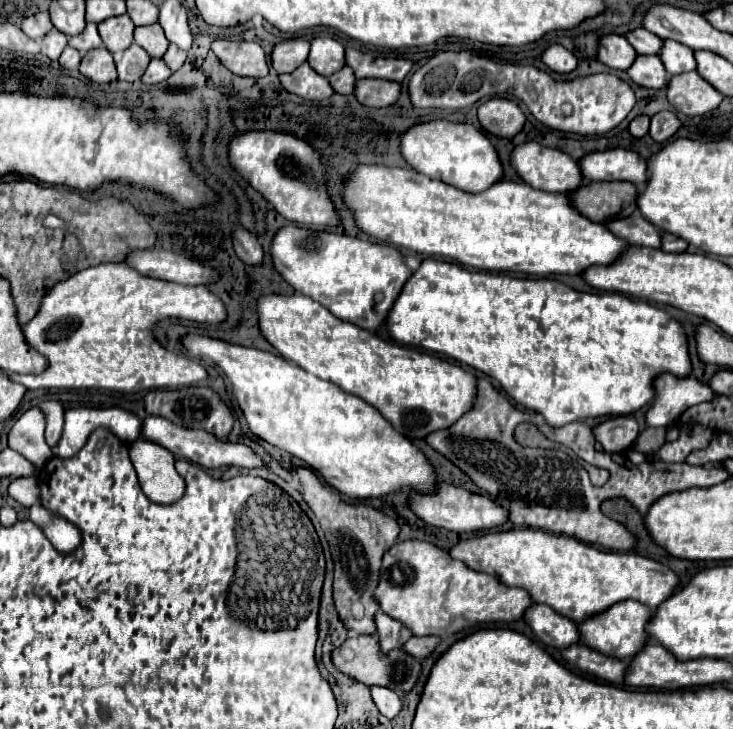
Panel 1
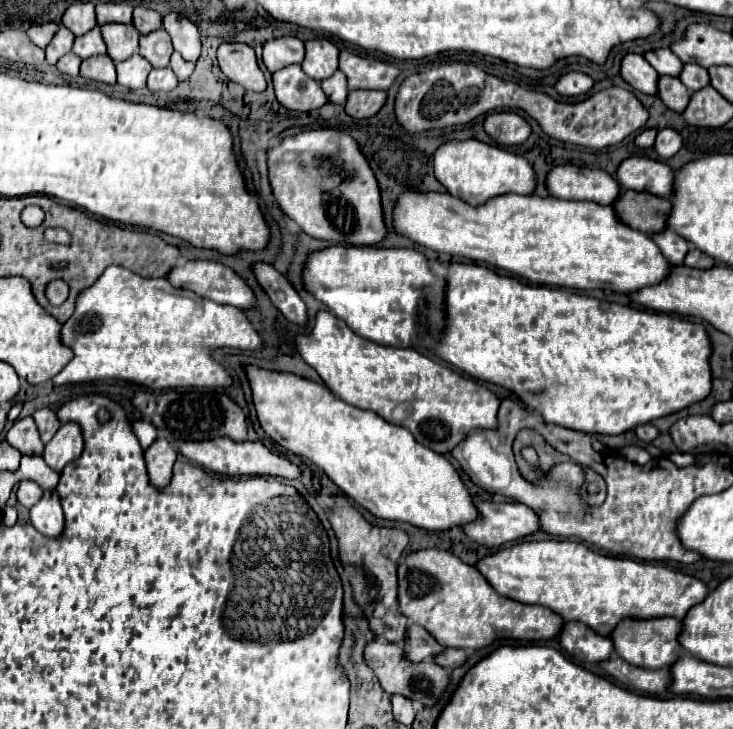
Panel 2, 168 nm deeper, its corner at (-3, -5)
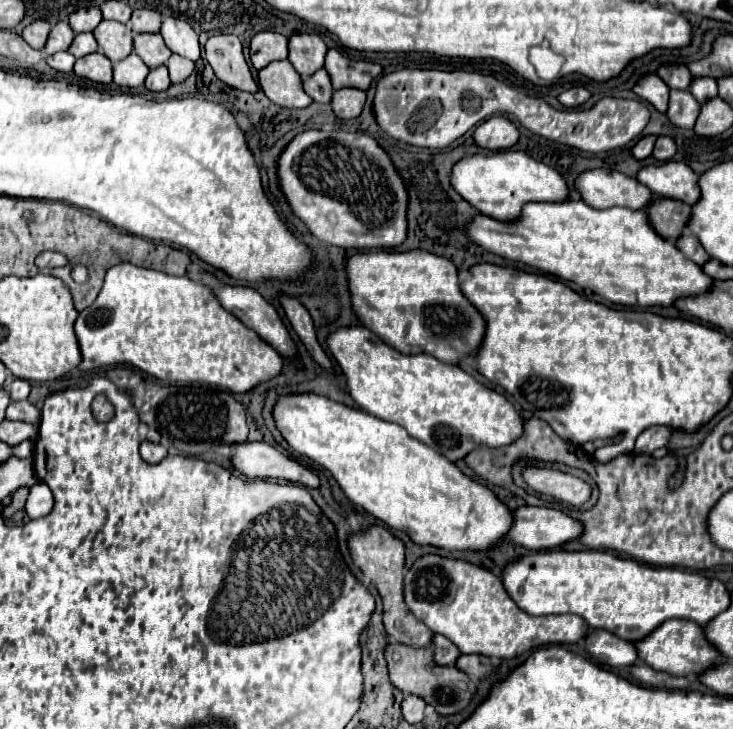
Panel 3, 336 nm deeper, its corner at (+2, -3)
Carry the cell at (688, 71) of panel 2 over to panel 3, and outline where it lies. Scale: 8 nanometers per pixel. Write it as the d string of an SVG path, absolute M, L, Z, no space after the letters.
M695 78L689 90L699 104L717 96L717 82L713 78Z

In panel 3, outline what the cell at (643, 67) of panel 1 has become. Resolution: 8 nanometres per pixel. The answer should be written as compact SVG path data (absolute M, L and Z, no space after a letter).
M671 90L669 110L667 110L667 118L671 124L689 130L695 126L699 110L701 110L701 104L691 96L691 92Z

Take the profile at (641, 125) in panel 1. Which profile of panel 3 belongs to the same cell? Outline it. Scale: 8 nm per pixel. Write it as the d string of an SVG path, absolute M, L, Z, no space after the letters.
M643 136L635 146L633 146L633 156L637 160L645 160L647 156L651 156L653 152L653 146L655 146L655 136Z

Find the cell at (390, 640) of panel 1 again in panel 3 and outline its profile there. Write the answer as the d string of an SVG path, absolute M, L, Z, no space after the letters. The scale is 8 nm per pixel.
M437 634L433 638L433 650L435 650L435 662L441 666L455 666L457 658L461 656L459 648L445 636Z

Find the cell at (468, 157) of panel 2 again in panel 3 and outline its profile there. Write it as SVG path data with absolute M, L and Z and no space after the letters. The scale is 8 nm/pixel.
M513 150L493 152L487 156L465 156L455 164L451 172L451 184L473 208L499 222L511 222L511 218L519 218L519 210L523 210L527 202L565 202L569 196L567 182L555 168Z

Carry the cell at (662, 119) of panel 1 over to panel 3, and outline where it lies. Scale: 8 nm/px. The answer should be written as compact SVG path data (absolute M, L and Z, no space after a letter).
M659 136L657 138L657 144L655 144L655 150L653 150L653 156L661 162L667 162L675 156L677 148L675 148L675 142L669 138L669 136Z

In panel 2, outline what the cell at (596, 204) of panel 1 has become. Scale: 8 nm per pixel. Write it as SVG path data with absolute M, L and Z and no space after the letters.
M624 190L616 198L616 202L612 202L612 208L620 222L628 224L634 230L654 234L660 232L666 224L670 212L670 200L648 192Z

